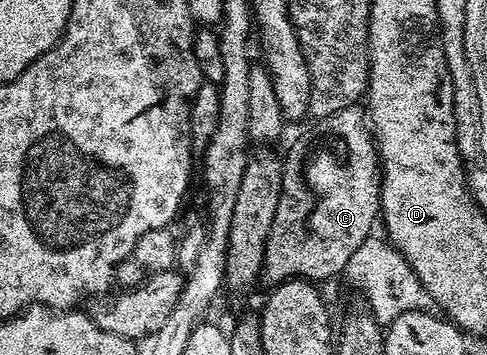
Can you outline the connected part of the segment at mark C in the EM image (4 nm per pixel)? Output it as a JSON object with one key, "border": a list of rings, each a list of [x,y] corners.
{"border":[[[361,103],[348,106],[344,110],[336,110],[336,114],[314,122],[310,128],[310,133],[300,137],[287,150],[286,156],[284,155],[282,160],[282,189],[280,190],[280,198],[276,202],[276,218],[272,218],[272,230],[268,234],[266,253],[262,263],[265,279],[270,279],[271,285],[277,286],[283,280],[297,280],[299,278],[319,282],[318,280],[330,280],[333,276],[341,277],[345,273],[348,258],[352,258],[352,254],[360,247],[360,242],[364,242],[364,238],[368,238],[375,231],[374,220],[376,224],[382,206],[382,166],[383,163],[378,158],[378,145],[370,127],[367,109]]]}

